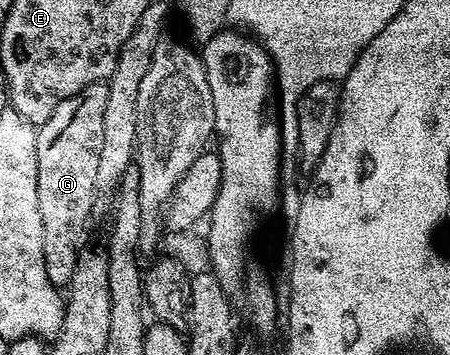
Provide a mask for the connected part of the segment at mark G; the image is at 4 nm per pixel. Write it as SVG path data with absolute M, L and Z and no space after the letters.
M106 82L94 83L61 101L61 105L53 109L53 117L37 129L37 201L41 201L45 273L49 273L51 284L60 289L70 284L81 249L88 246L87 226L95 211L97 165L101 162L108 101Z

